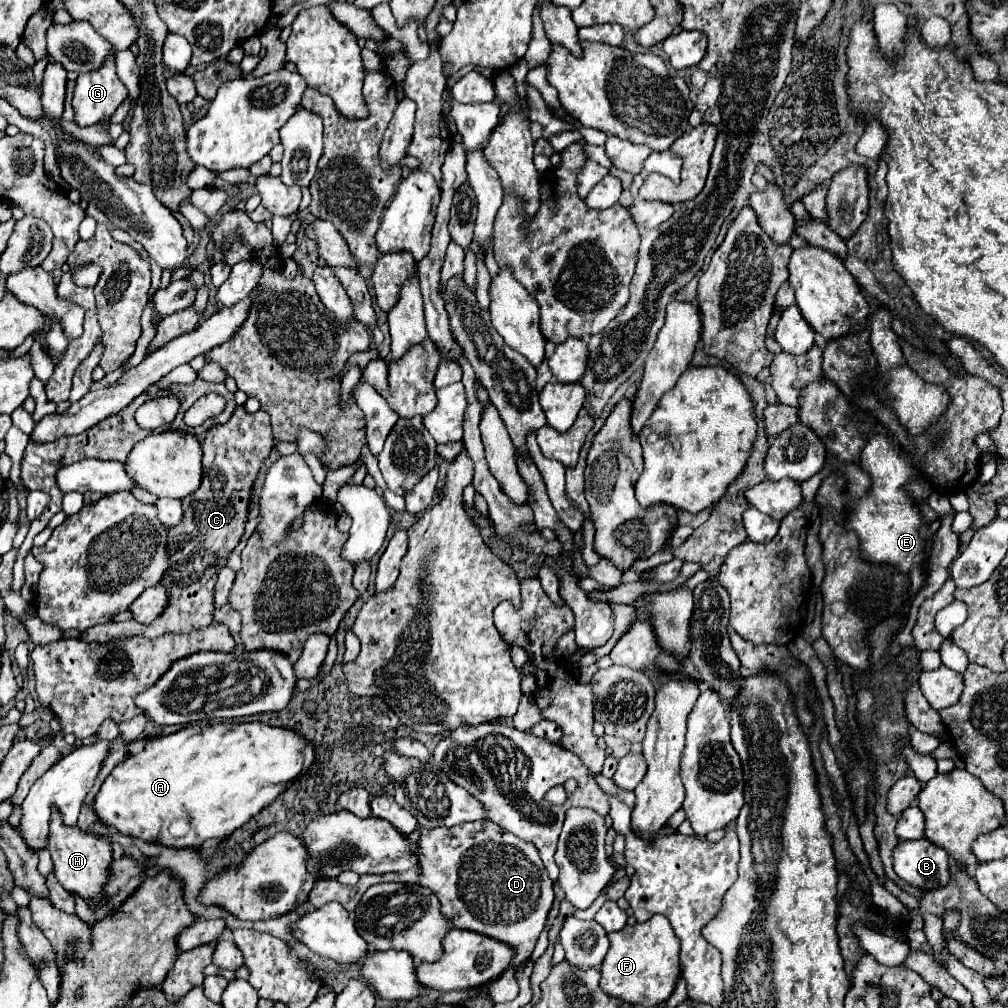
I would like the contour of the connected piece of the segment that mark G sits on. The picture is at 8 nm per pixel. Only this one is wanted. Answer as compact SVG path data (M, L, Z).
M110 56L100 70L78 76L72 98L74 122L82 128L94 126L110 118L126 98L128 92L124 90L124 84L116 74L116 66Z

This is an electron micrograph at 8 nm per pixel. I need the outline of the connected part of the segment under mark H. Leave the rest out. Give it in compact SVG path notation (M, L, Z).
M52 812L52 824L50 824L50 840L48 850L54 860L54 874L58 882L70 892L84 900L88 900L88 906L92 910L104 902L106 894L102 886L108 882L108 866L112 864L112 846L108 840L92 836L82 832L76 826L64 826L58 812Z

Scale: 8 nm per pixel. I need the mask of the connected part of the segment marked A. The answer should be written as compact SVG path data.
M262 722L204 724L198 734L188 738L186 728L182 728L176 734L148 740L140 754L128 754L128 758L110 772L94 798L96 816L124 836L160 842L168 848L198 848L208 838L226 838L246 824L278 798L292 780L304 774L312 762L314 748L300 734L292 734L292 730L286 728L274 728Z

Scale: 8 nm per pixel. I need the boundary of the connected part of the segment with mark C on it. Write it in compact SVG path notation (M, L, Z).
M238 408L226 424L216 424L206 432L202 440L202 484L196 492L182 498L184 518L178 526L168 528L168 558L170 566L164 572L160 584L168 590L170 602L164 614L156 622L142 626L138 622L108 622L104 626L94 626L82 632L86 642L108 642L128 636L158 638L162 634L188 634L192 630L204 628L212 622L214 602L212 592L218 578L218 570L226 566L228 556L240 542L246 526L248 504L252 498L252 486L260 472L260 466L270 456L274 448L274 436L270 418L264 410L248 414Z

